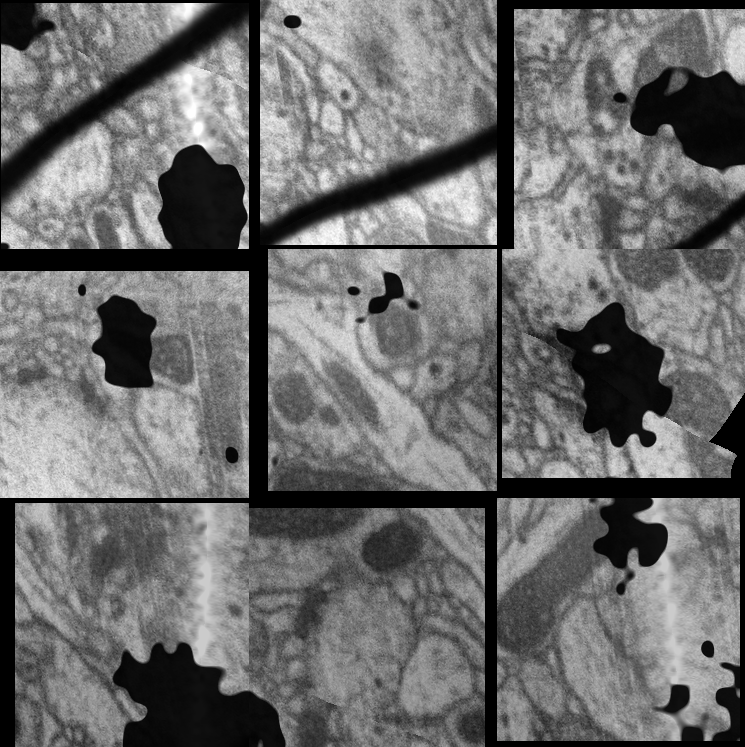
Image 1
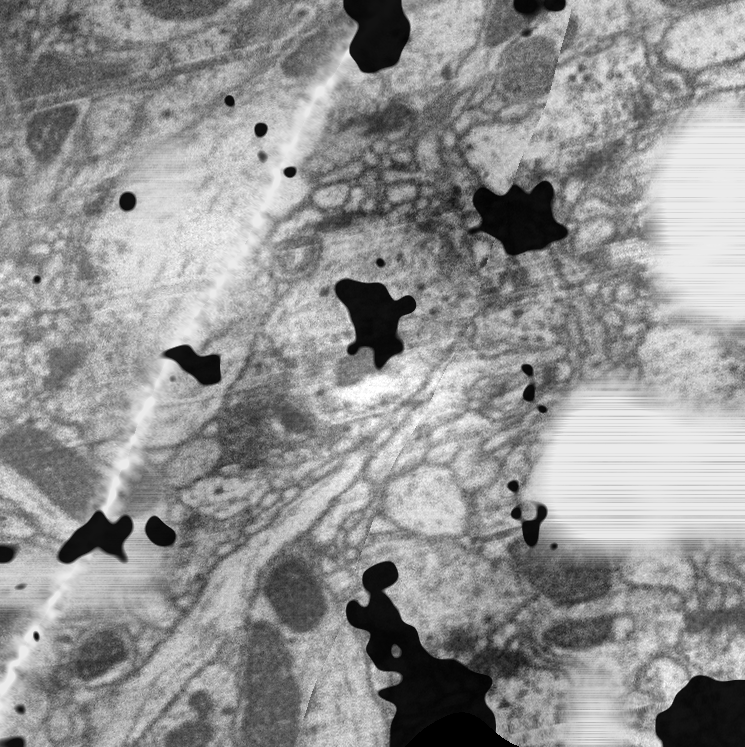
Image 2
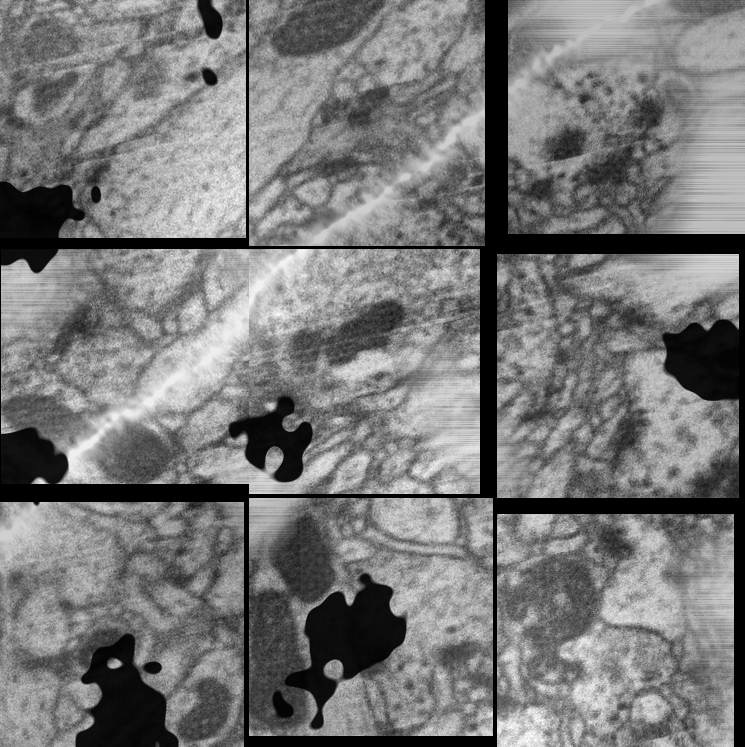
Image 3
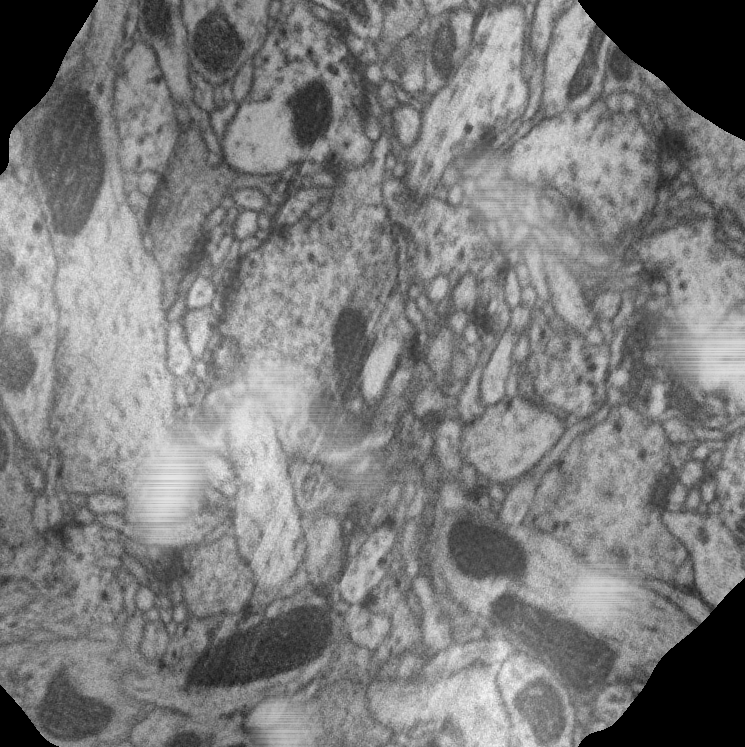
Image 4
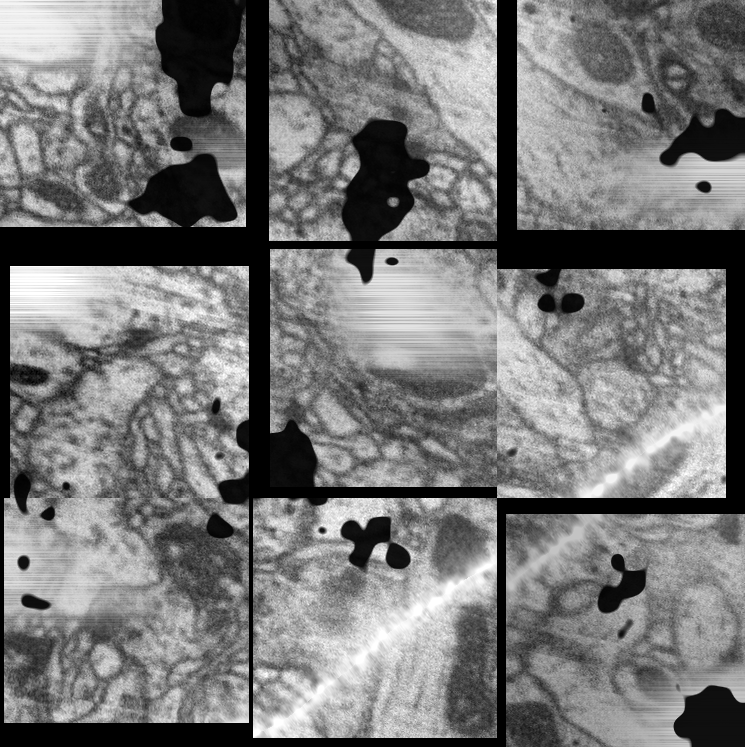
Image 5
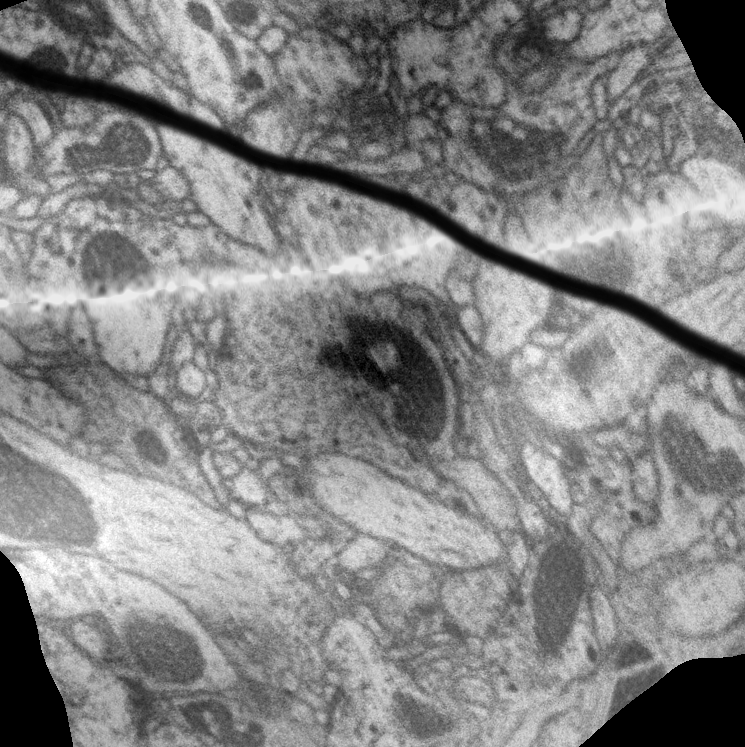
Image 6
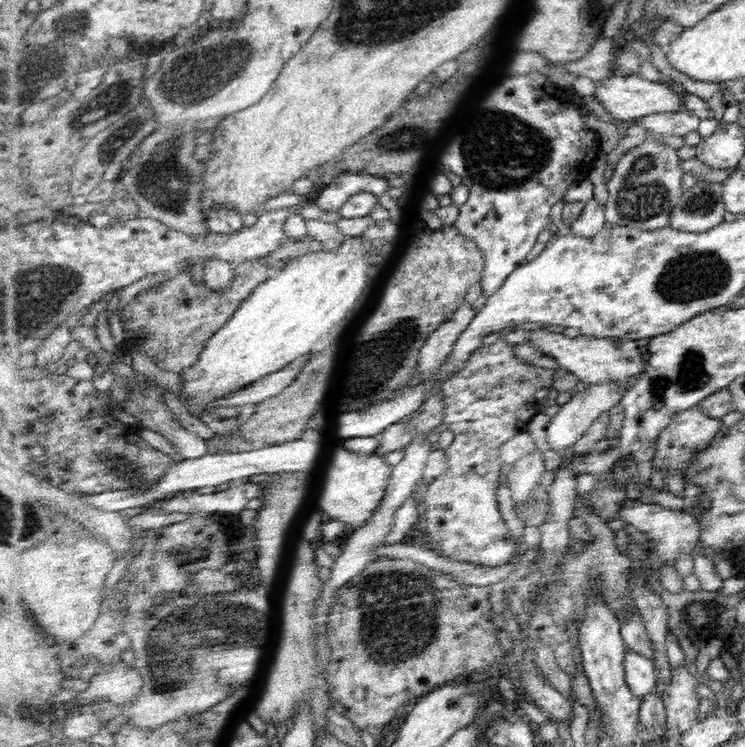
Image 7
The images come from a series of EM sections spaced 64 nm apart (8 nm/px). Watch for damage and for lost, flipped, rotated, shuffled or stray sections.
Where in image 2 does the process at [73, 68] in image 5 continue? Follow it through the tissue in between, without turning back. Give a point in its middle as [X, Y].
[738, 76]

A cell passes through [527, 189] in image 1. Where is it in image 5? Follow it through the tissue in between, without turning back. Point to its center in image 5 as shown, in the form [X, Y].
[106, 660]

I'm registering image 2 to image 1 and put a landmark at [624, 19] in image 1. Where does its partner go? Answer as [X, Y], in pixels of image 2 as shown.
[522, 615]

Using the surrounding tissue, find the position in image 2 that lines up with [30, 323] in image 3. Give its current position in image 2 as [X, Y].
[26, 359]

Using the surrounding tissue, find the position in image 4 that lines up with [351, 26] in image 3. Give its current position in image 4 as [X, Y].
[93, 161]

